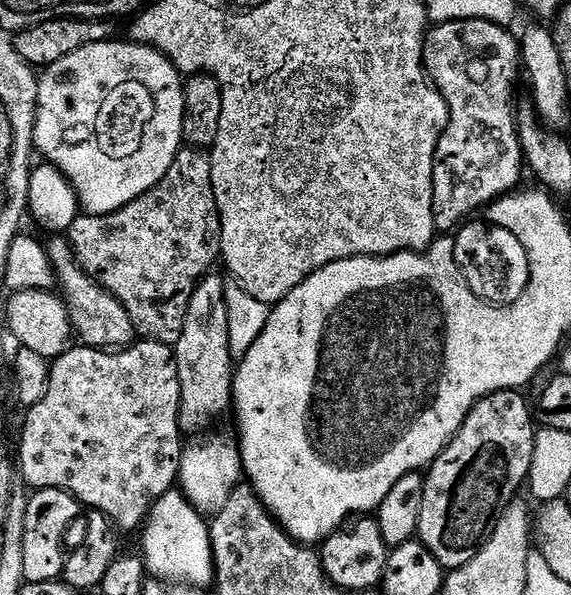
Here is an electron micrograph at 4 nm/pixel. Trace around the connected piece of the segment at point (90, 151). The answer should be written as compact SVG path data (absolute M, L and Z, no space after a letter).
M104 39L99 44L89 44L72 54L68 58L60 58L60 62L49 65L41 73L39 82L38 118L35 122L34 142L39 153L43 152L45 159L51 164L61 168L70 179L70 183L78 191L81 207L91 216L103 216L109 212L120 210L128 206L136 198L140 198L152 186L156 186L168 174L172 162L184 147L184 133L186 131L186 87L183 73L178 65L166 54L165 51L148 44L125 42L126 44L110 44L109 39Z

